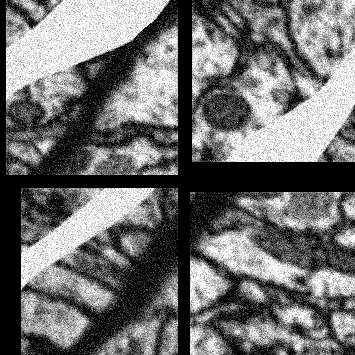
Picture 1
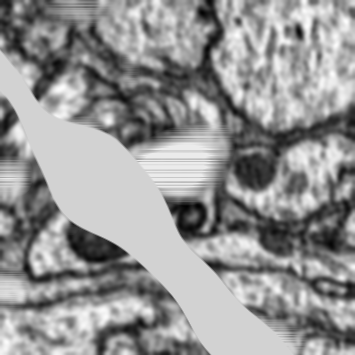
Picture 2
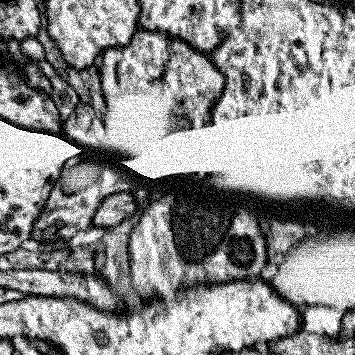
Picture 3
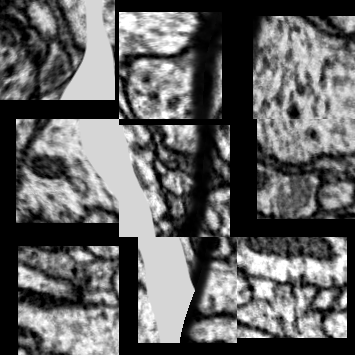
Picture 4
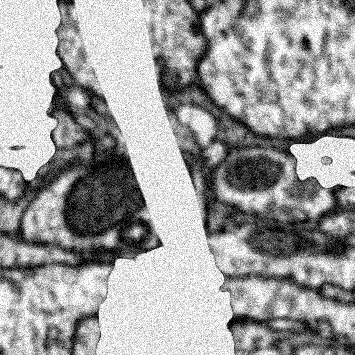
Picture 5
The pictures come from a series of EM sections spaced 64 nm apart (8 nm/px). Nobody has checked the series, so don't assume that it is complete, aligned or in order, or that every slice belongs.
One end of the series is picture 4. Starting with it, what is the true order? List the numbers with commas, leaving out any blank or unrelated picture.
4, 3, 1, 5, 2

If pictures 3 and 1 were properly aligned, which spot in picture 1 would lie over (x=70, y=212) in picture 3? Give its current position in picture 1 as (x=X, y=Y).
(x=216, y=145)

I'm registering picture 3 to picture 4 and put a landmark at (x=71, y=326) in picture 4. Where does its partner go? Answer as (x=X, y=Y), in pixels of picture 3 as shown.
(x=99, y=335)

